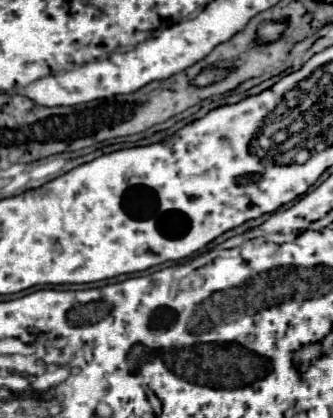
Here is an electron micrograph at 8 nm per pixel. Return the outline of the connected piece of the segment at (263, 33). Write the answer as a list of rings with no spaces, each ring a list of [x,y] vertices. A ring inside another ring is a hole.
[[[266,21],[260,29],[258,29],[258,41],[260,43],[268,43],[268,41],[274,41],[278,39],[282,33],[284,33],[286,25],[284,23],[272,23],[272,21]]]

